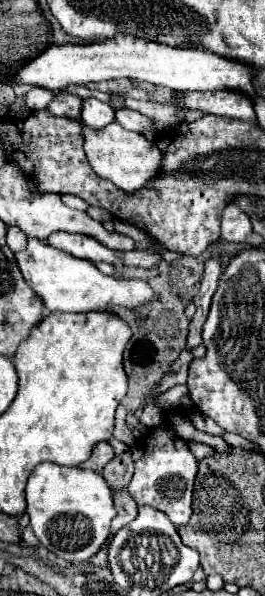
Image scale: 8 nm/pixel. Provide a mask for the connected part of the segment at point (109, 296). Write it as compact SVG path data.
M28 240L28 248L16 254L18 266L22 270L28 286L42 298L50 312L112 312L114 308L134 310L152 300L152 288L138 278L124 280L116 276L102 274L94 262L80 260L48 246L42 240Z

